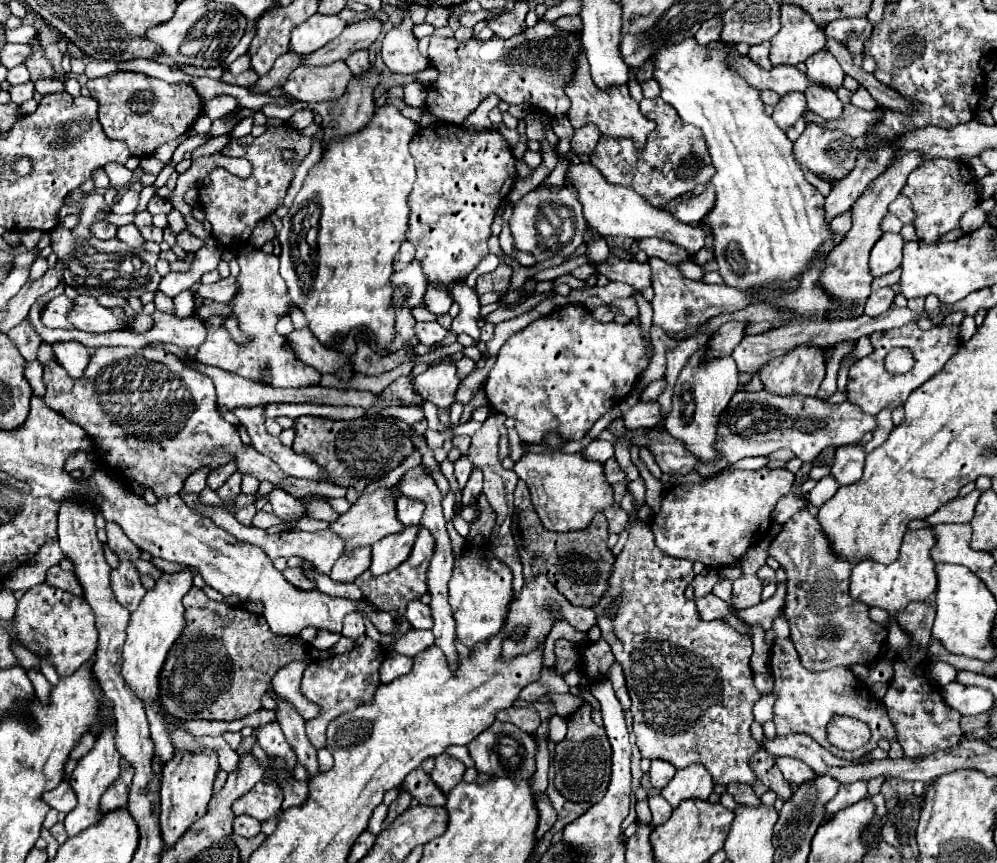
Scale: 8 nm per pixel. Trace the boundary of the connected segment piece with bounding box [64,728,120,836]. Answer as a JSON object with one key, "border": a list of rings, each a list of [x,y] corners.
{"border":[[[104,728],[94,744],[94,748],[88,752],[88,756],[84,756],[74,774],[70,776],[70,784],[78,796],[78,806],[66,814],[64,826],[68,836],[76,836],[80,832],[84,832],[86,828],[94,826],[96,822],[100,822],[100,818],[104,818],[104,812],[100,810],[100,798],[102,794],[108,790],[108,786],[118,778],[120,774],[120,754],[116,752],[116,744],[114,744],[114,730],[112,728]]]}

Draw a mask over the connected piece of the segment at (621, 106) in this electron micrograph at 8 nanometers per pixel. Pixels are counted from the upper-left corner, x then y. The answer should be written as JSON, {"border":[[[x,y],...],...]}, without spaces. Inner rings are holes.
{"border":[[[584,52],[580,54],[580,60],[578,60],[578,68],[574,72],[574,82],[568,84],[566,88],[566,94],[568,98],[572,100],[572,106],[568,110],[568,118],[574,126],[574,130],[586,126],[586,124],[596,124],[602,132],[602,136],[610,136],[610,138],[632,138],[634,146],[636,148],[644,148],[646,146],[646,138],[648,134],[654,130],[654,122],[648,120],[646,116],[642,116],[640,108],[638,108],[638,102],[634,102],[628,94],[628,86],[618,86],[618,88],[612,88],[612,90],[598,90],[594,84],[592,84],[592,78],[590,78],[590,68],[588,68],[588,60],[584,56]]]}

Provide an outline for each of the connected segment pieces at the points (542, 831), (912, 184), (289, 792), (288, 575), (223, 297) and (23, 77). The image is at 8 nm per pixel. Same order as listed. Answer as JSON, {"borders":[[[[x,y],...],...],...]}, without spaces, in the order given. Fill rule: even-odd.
{"borders":[[[[540,794],[540,800],[536,802],[536,808],[540,812],[540,820],[538,820],[538,830],[535,832],[535,837],[540,840],[552,828],[552,824],[556,822],[556,810],[552,808],[550,800]]],[[[944,158],[924,160],[908,176],[908,184],[902,188],[902,194],[906,194],[912,200],[914,214],[916,214],[916,220],[914,220],[916,234],[924,244],[938,244],[944,234],[960,226],[962,214],[972,206],[976,206],[980,200],[974,184],[976,184],[976,178],[964,162],[944,160]]],[[[294,778],[286,780],[280,784],[282,792],[284,792],[284,802],[282,808],[292,808],[292,806],[300,806],[308,800],[308,784],[306,782],[298,782]]],[[[294,566],[294,568],[286,568],[284,570],[284,578],[290,582],[290,584],[294,584],[294,586],[298,586],[298,588],[302,588],[302,590],[312,590],[314,588],[314,584],[304,576],[304,570],[300,568],[300,566]]],[[[228,276],[228,278],[218,280],[216,284],[210,284],[210,286],[200,284],[198,290],[192,294],[194,294],[194,298],[210,298],[214,302],[228,302],[228,300],[232,300],[234,292],[236,292],[236,278]]],[[[18,64],[14,66],[12,70],[8,70],[8,78],[6,78],[10,84],[24,84],[30,80],[30,72],[24,64]]]]}

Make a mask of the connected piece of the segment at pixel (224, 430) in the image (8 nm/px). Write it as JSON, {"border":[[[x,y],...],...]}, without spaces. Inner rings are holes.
{"border":[[[96,348],[92,352],[90,364],[80,380],[72,380],[58,362],[50,362],[44,366],[44,384],[46,384],[46,404],[60,412],[70,422],[82,426],[92,438],[98,454],[98,462],[102,460],[104,468],[118,470],[140,486],[148,486],[154,490],[158,498],[172,496],[180,492],[184,480],[196,472],[200,466],[220,466],[228,460],[238,462],[240,472],[248,472],[254,478],[268,480],[276,488],[286,478],[268,456],[256,452],[252,446],[244,446],[240,442],[236,426],[228,424],[216,408],[216,392],[214,384],[208,376],[184,366],[174,354],[168,354],[158,348]]]}

